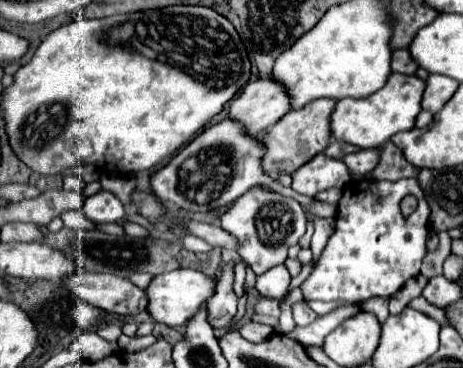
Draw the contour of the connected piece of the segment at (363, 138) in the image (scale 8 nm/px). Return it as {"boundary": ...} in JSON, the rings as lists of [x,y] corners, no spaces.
{"boundary":[[[398,72],[390,74],[386,86],[362,100],[338,100],[336,110],[332,114],[332,138],[344,140],[348,144],[360,148],[376,148],[388,142],[394,134],[412,130],[416,116],[422,110],[422,92],[426,82],[418,76],[402,76]]]}

